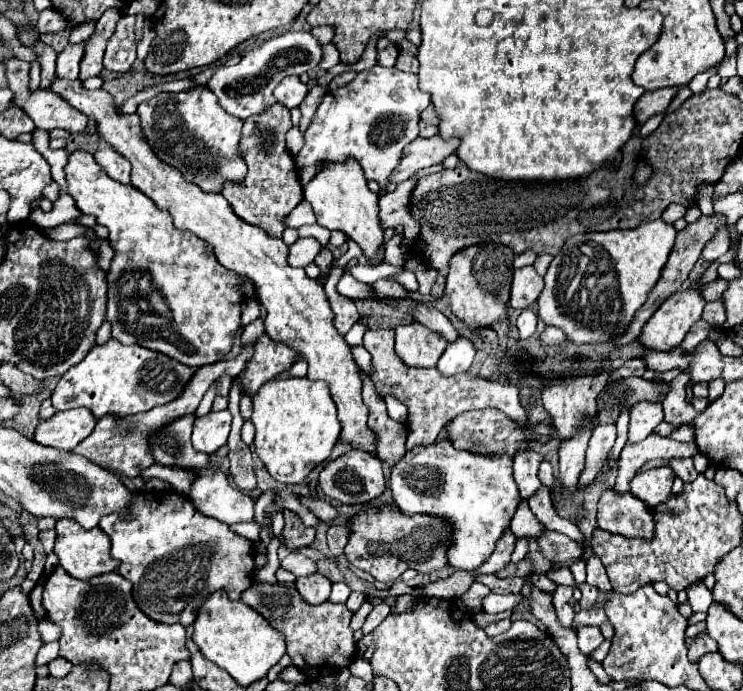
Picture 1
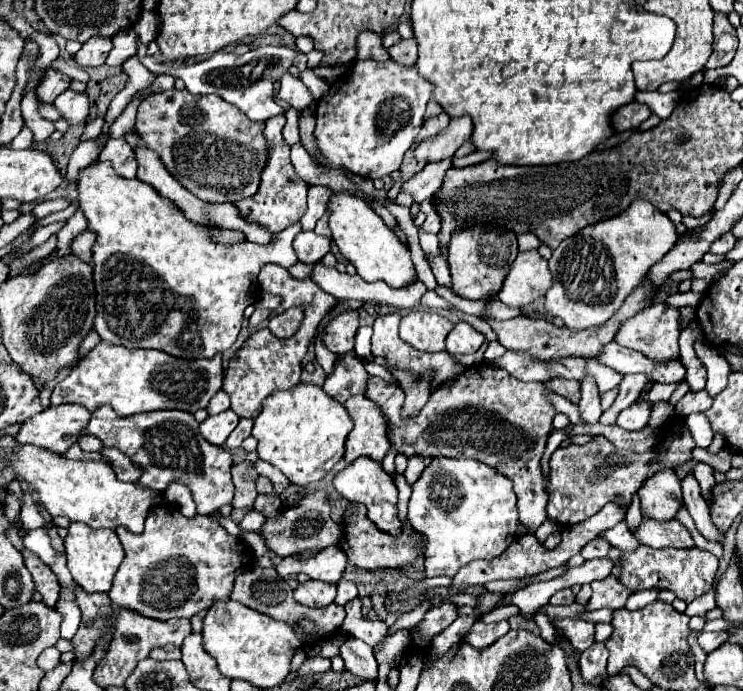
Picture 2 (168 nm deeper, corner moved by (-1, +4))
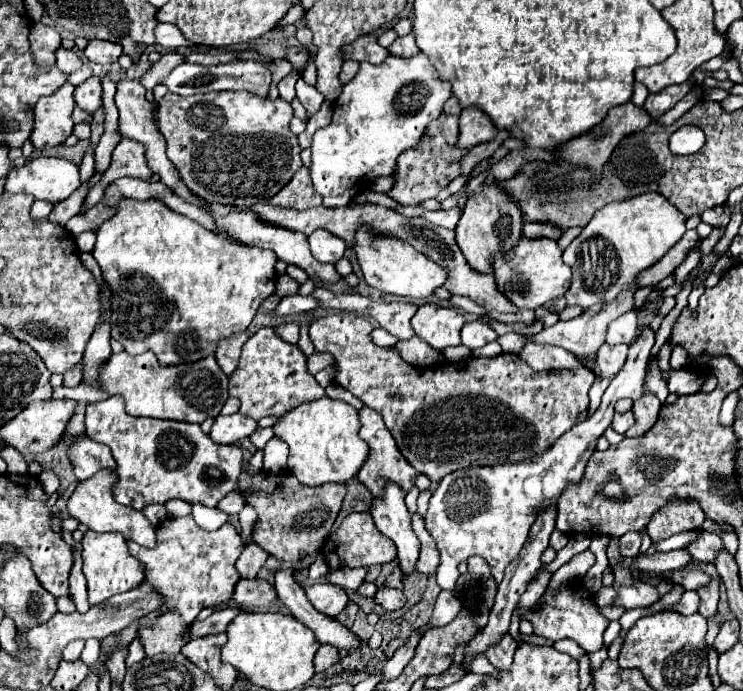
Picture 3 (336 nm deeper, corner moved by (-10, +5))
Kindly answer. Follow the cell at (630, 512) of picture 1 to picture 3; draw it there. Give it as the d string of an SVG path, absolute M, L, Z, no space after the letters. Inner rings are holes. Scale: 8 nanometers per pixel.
M699 531L697 541L687 547L687 551L699 563L715 563L715 557L719 555L719 549L723 549L721 537L715 535L715 533L707 533L707 531Z

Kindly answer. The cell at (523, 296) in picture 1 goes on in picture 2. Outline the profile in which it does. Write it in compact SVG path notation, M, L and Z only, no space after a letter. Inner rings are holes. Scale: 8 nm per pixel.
M536 250L520 252L514 264L510 266L510 272L502 290L498 292L498 298L506 306L526 308L536 298L544 296L550 284L552 274L548 270L548 262Z

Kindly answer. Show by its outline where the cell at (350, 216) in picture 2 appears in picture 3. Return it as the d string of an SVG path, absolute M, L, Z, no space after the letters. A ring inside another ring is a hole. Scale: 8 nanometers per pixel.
M361 227L357 231L355 253L357 253L357 261L361 265L361 271L363 271L367 285L375 287L383 293L391 293L391 295L399 295L399 297L411 297L411 299L427 299L447 279L445 267L423 257L423 253L415 251L411 245L407 245L395 237L375 237L365 227Z

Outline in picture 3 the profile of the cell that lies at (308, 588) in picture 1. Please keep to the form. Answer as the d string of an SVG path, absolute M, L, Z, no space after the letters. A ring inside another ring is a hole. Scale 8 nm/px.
M319 583L319 585L311 585L305 589L307 599L311 601L311 605L319 611L325 613L327 617L337 617L345 605L347 605L347 593L331 583Z

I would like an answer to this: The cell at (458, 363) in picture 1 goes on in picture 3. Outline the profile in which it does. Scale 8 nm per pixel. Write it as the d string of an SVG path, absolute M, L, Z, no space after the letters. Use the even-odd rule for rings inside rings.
M471 321L471 323L465 323L463 329L461 329L461 339L463 339L463 345L469 347L469 349L479 349L491 341L497 339L497 333L489 327L489 323L485 321Z

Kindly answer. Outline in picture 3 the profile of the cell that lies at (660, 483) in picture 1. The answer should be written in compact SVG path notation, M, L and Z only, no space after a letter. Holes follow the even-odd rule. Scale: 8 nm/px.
M671 501L671 505L665 505L661 513L655 513L651 517L651 523L647 525L647 535L651 541L661 541L671 535L701 529L705 521L705 513L699 509L695 501Z

